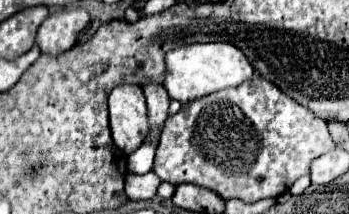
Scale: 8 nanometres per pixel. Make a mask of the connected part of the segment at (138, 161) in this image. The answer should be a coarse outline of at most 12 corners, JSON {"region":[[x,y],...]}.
{"region":[[157,141],[143,143],[129,155],[131,173],[153,169]]}

